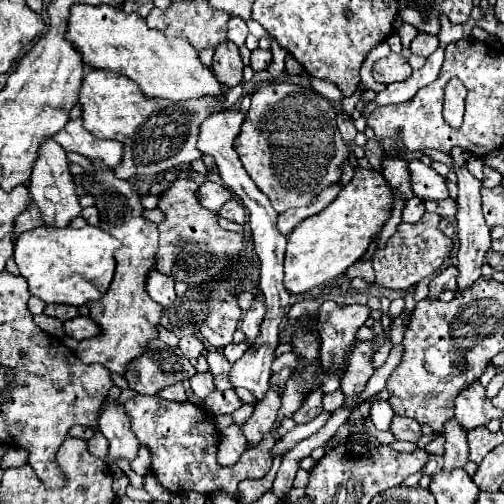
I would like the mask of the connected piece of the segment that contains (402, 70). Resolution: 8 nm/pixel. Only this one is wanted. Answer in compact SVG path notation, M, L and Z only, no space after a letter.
M390 54L382 60L378 60L372 68L372 76L380 84L392 84L392 82L402 82L412 74L410 64L406 62L404 56L400 54Z

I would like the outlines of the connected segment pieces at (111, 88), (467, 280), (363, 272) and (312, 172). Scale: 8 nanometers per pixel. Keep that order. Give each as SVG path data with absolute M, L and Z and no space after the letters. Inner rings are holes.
M92 70L82 80L78 102L84 108L82 118L86 130L90 130L96 138L110 138L124 144L124 156L122 164L116 168L116 176L132 178L136 174L156 176L178 166L178 162L192 162L202 158L200 150L196 148L200 122L216 112L230 110L236 100L240 100L240 96L242 84L226 90L222 102L212 102L212 98L198 98L188 102L144 98L140 88L134 86L130 78L106 70ZM144 124L146 128L142 128Z
M454 164L454 172L456 172L456 178L458 178L458 214L456 214L456 228L458 228L458 242L460 242L460 248L458 248L458 270L460 270L460 276L458 276L458 292L470 288L478 278L480 278L480 268L484 264L484 254L488 252L490 248L490 228L486 226L484 222L484 216L482 216L482 198L480 198L480 188L482 188L482 182L476 180L464 166L458 166Z
M356 262L356 264L352 264L350 268L348 268L348 276L350 278L366 278L366 280L370 280L370 282L374 282L374 272L372 272L372 264L370 262Z
M292 82L266 84L252 94L252 106L246 120L242 122L242 130L236 138L234 148L240 156L244 170L254 180L254 184L270 198L278 214L288 208L308 206L316 198L316 194L338 182L342 174L342 162L346 162L352 154L346 142L342 142L342 136L336 128L336 112L332 102L316 94L314 90L296 86Z

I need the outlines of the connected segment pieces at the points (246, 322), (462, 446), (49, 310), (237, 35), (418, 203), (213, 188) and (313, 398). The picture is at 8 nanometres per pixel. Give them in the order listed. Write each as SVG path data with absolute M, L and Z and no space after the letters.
M258 290L256 302L252 302L252 308L244 314L244 318L242 318L242 322L240 322L240 328L242 328L242 332L246 334L246 338L250 340L250 344L254 344L254 340L256 340L256 336L258 336L258 332L260 332L260 324L262 324L264 312L266 312L264 296L262 296L262 292Z
M456 418L448 420L444 426L442 436L446 438L444 444L444 470L462 468L468 462L468 444L466 444L466 430L460 430Z
M48 304L44 310L46 316L54 316L60 320L72 320L78 316L78 308L76 306L64 306L64 304Z
M230 18L228 22L228 40L232 40L236 46L244 46L248 36L248 26L242 18Z
M410 198L402 208L402 222L418 222L424 214L424 202L420 198Z
M204 182L198 188L200 204L212 212L218 212L230 198L232 198L232 192L226 186L222 186L220 182Z
M314 388L312 392L308 392L306 398L304 398L304 402L302 402L302 406L300 406L300 408L296 410L296 414L292 416L292 420L294 420L296 424L306 424L306 422L310 422L312 418L316 418L316 416L322 412L322 398L324 398L322 388Z

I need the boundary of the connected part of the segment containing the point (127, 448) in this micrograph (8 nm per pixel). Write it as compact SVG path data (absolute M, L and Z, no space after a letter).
M108 396L104 400L98 424L110 444L110 462L116 462L116 458L126 458L132 462L138 454L140 442L136 442L136 434L132 434L130 428L130 418L116 398Z

